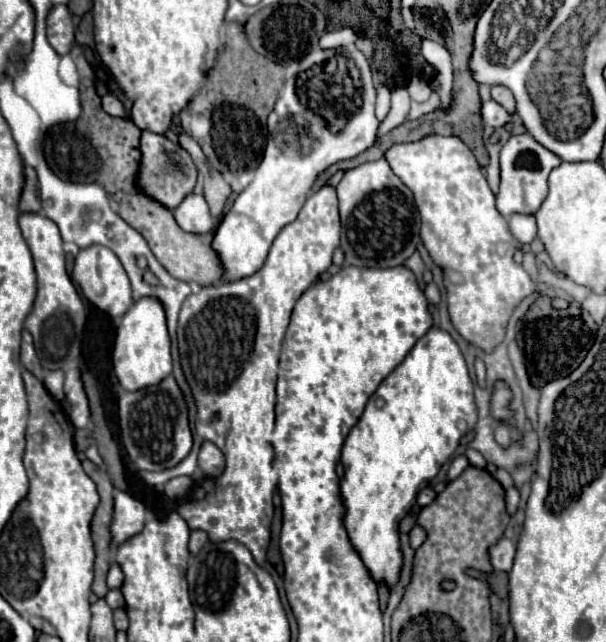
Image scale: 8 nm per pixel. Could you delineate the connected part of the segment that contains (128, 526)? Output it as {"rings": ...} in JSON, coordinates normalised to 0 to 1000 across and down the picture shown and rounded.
{"rings":[[[190,762],[186,771],[190,771],[190,799],[186,799],[183,830],[186,830],[186,849],[193,852],[206,840],[233,830],[243,790],[233,777],[219,774],[210,765]]]}

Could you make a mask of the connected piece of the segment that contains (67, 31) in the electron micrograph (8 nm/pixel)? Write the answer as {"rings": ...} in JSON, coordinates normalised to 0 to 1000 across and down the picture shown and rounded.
{"rings":[[[107,8],[84,11],[84,20],[78,23],[78,61],[97,86],[114,83],[120,67],[120,39]]]}

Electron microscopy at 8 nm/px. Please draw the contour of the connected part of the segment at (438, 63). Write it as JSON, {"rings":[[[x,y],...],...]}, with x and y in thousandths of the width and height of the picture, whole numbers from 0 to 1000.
{"rings":[[[701,61],[695,70],[698,89],[721,107],[721,123],[728,129],[728,167],[724,170],[741,170],[744,164],[744,132],[748,132],[748,107],[744,107],[744,89],[738,76],[718,64]]]}

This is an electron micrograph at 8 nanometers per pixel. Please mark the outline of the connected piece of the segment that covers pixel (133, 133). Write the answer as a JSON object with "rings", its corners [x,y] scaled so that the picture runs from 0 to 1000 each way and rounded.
{"rings":[[[130,139],[130,145],[134,145],[134,182],[127,195],[137,198],[137,207],[153,220],[173,260],[180,254],[180,304],[193,316],[196,338],[206,341],[219,357],[226,357],[239,369],[259,407],[289,435],[322,438],[328,444],[361,441],[365,413],[355,391],[348,388],[348,363],[325,366],[325,363],[309,363],[295,357],[285,338],[285,329],[276,326],[272,319],[262,319],[262,313],[256,313],[252,307],[243,307],[243,301],[229,294],[226,276],[229,276],[229,257],[233,257],[233,235],[229,235],[233,201],[213,185],[177,179],[167,167],[167,154],[157,139]]]}

